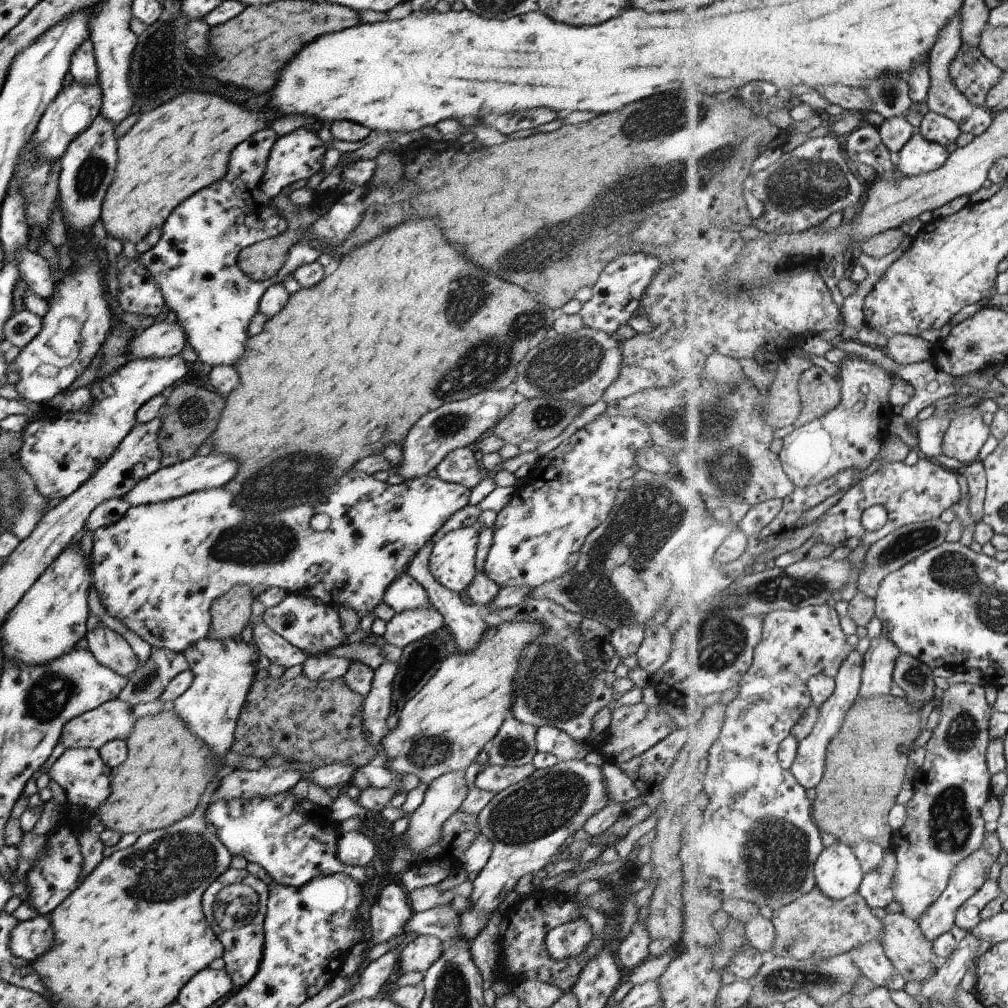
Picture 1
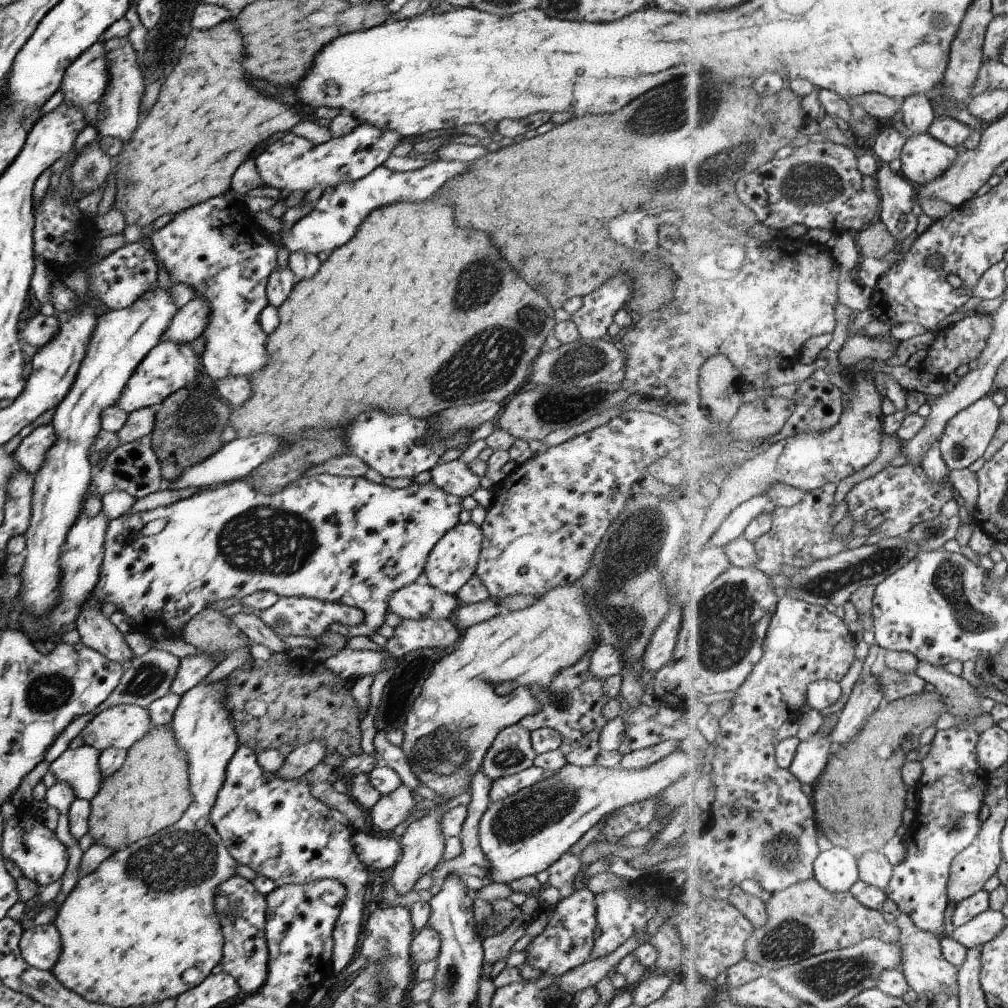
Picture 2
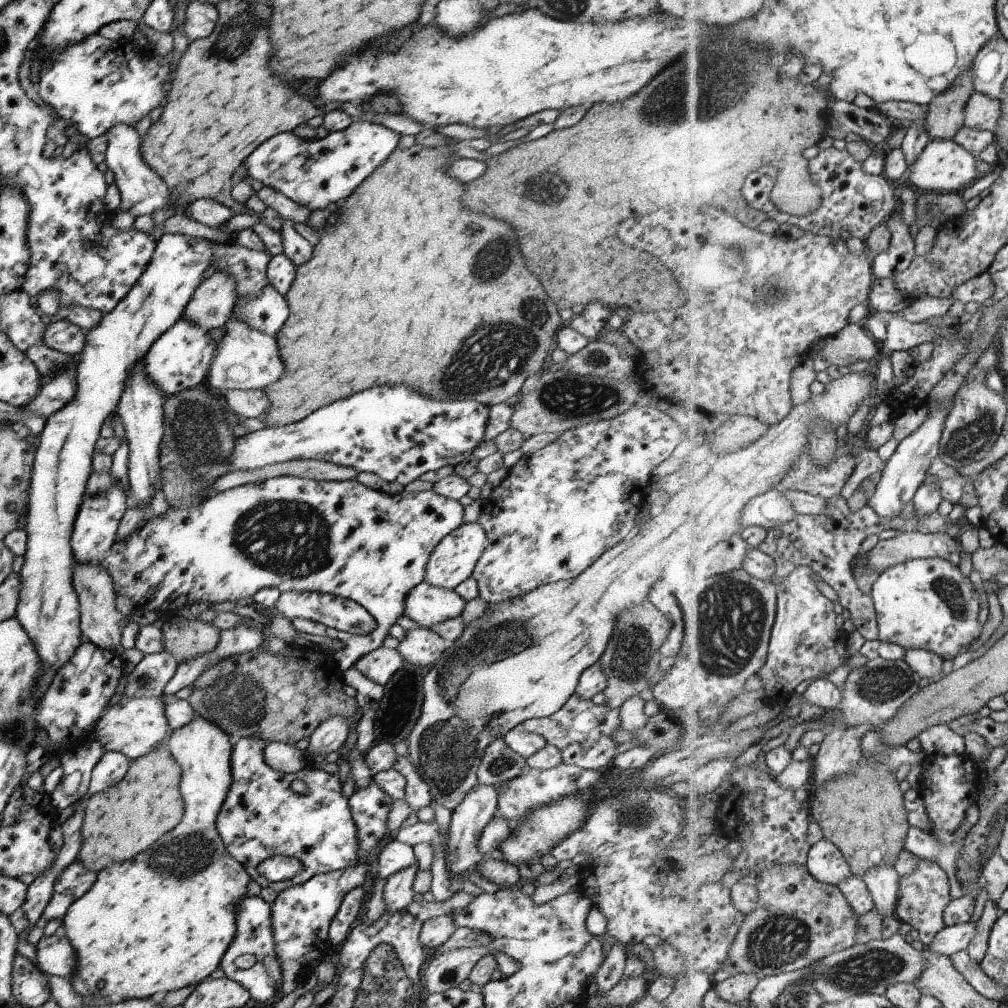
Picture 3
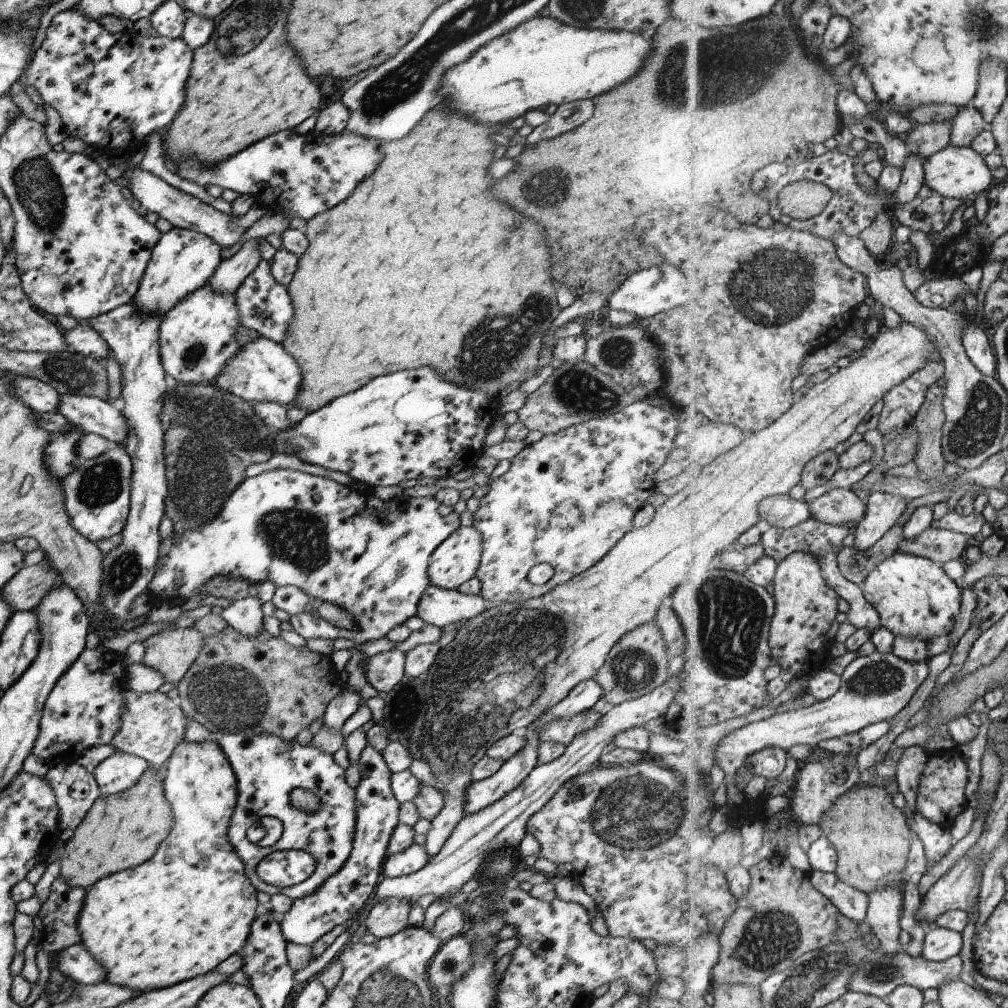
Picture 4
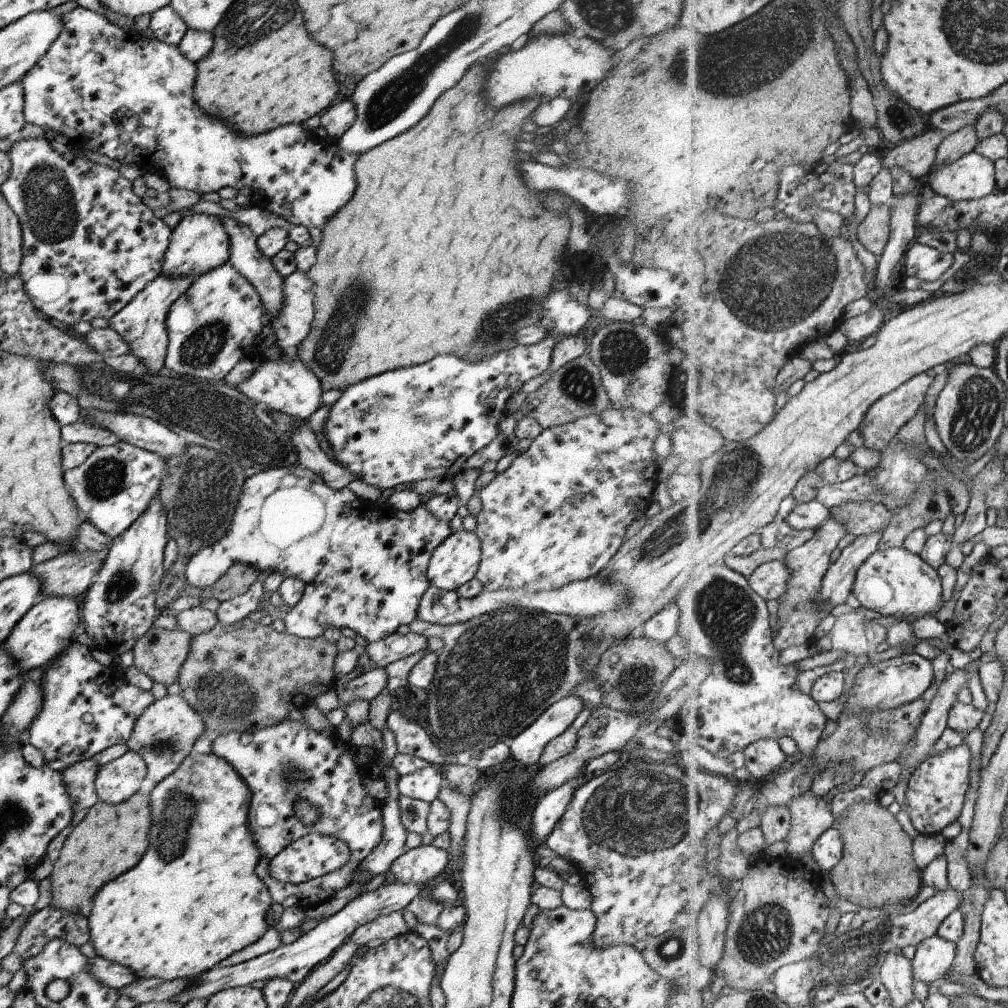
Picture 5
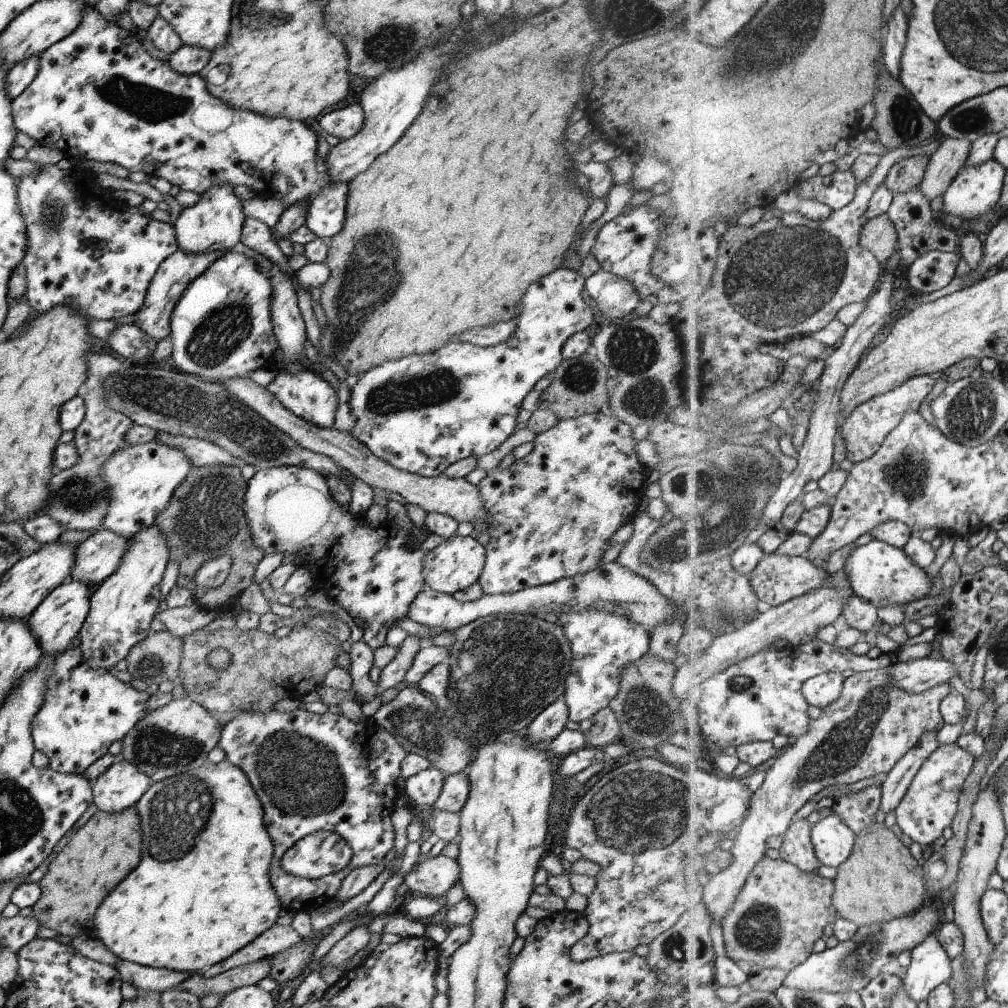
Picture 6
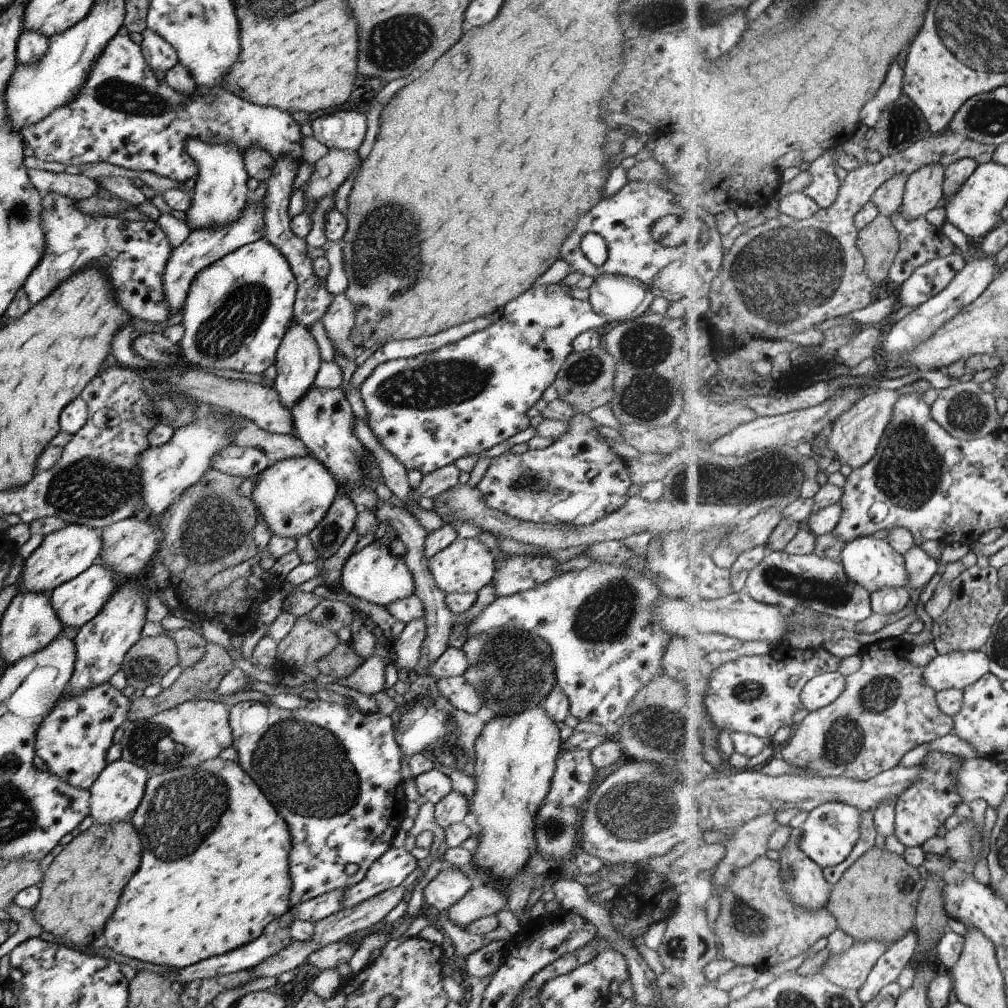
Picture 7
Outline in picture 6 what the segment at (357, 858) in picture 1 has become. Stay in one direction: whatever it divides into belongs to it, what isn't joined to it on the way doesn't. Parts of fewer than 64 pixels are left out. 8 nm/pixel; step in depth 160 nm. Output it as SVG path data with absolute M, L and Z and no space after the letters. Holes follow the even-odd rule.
M437 854L418 856L419 862L403 875L401 882L407 886L407 892L428 896L444 901L445 893L453 882L458 882L458 866L456 859Z

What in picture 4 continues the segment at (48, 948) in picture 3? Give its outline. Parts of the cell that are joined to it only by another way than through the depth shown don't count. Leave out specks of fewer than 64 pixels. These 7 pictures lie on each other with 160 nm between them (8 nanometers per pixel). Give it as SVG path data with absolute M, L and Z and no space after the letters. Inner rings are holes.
M73 944L50 956L55 960L55 968L71 978L77 985L93 985L105 981L105 970L93 956L87 952L83 944Z

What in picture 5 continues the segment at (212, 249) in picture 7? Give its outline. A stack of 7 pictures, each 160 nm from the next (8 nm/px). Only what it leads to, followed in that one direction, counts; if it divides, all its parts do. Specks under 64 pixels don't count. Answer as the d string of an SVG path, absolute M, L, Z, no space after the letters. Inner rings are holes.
M160 274L150 283L147 283L120 311L106 319L107 326L115 331L130 348L129 353L136 357L147 370L151 370L153 374L164 366L168 341L164 320L168 308L187 290L191 280L193 279L172 279Z

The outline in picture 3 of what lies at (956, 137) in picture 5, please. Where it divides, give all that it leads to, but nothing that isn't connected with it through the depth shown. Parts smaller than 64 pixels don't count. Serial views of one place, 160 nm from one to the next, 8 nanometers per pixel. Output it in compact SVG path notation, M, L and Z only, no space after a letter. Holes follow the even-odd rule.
M976 91L966 106L965 124L995 132L1003 116L1002 98Z

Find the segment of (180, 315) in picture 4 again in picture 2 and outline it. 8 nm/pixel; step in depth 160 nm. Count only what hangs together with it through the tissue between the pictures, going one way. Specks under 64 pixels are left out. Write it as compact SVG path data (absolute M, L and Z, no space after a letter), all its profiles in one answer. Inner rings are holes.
M171 341L157 343L147 352L143 360L139 361L124 384L123 390L119 393L114 405L127 414L143 407L153 406L153 404L159 406L160 402L163 402L172 392L175 392L178 388L187 387L188 384L193 382L197 374L197 362L199 362L199 359L197 360L189 345Z

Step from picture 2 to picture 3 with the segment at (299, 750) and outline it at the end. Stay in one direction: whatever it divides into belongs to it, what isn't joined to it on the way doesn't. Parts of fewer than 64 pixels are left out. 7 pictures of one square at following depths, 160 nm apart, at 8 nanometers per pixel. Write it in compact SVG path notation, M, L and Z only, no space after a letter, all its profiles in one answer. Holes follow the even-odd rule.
M342 717L324 720L311 732L305 754L319 754L324 757L329 752L338 752L347 738L348 726Z

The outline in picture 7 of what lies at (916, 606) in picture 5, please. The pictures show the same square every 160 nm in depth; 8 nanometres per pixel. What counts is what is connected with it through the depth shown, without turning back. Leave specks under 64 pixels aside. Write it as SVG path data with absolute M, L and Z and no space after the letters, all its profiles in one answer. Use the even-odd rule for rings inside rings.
M871 535L847 543L842 552L842 563L847 576L871 594L886 588L909 588L910 572L907 570L906 557L886 539L872 538Z

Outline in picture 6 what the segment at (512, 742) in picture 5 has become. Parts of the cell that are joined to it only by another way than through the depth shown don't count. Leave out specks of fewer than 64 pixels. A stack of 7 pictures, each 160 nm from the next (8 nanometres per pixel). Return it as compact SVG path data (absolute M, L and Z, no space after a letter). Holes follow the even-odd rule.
M562 695L552 702L527 725L522 732L533 745L546 745L564 729L568 710Z

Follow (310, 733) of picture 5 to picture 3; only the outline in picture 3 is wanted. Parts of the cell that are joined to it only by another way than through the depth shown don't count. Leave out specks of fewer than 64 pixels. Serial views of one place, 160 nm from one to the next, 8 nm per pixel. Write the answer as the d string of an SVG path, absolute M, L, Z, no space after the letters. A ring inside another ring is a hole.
M254 737L233 741L231 780L214 822L227 856L241 864L248 878L259 887L269 886L277 893L289 886L304 884L315 874L355 864L356 827L348 810L348 798L342 794L339 776L314 768L310 762L297 772L280 774L263 761L265 746L263 740ZM293 780L305 783L305 795L293 793L290 788ZM274 855L297 858L304 871L291 880L269 883L255 868L259 862Z

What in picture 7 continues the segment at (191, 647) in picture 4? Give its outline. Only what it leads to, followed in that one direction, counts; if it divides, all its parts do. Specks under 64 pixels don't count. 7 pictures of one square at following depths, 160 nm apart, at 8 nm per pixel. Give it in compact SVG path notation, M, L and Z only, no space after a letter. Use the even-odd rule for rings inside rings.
M165 632L136 640L125 652L120 669L127 678L127 685L132 686L134 690L143 690L151 684L159 683L167 670L171 670L176 664L178 659L175 653L175 641L168 632Z

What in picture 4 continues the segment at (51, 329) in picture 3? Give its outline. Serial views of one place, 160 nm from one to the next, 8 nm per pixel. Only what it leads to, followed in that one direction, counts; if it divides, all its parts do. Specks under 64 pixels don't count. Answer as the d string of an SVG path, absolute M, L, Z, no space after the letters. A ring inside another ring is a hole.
M77 324L62 334L67 348L71 348L70 353L81 354L97 361L104 360L111 353L107 342L88 325Z

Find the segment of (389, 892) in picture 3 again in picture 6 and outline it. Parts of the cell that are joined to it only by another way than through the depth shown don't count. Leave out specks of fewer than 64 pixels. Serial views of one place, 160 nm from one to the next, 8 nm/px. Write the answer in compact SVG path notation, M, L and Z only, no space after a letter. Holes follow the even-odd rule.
M367 924L357 925L349 930L340 940L335 942L330 950L320 959L320 968L323 965L333 965L339 970L351 964L349 959L363 947L367 946L371 934Z

